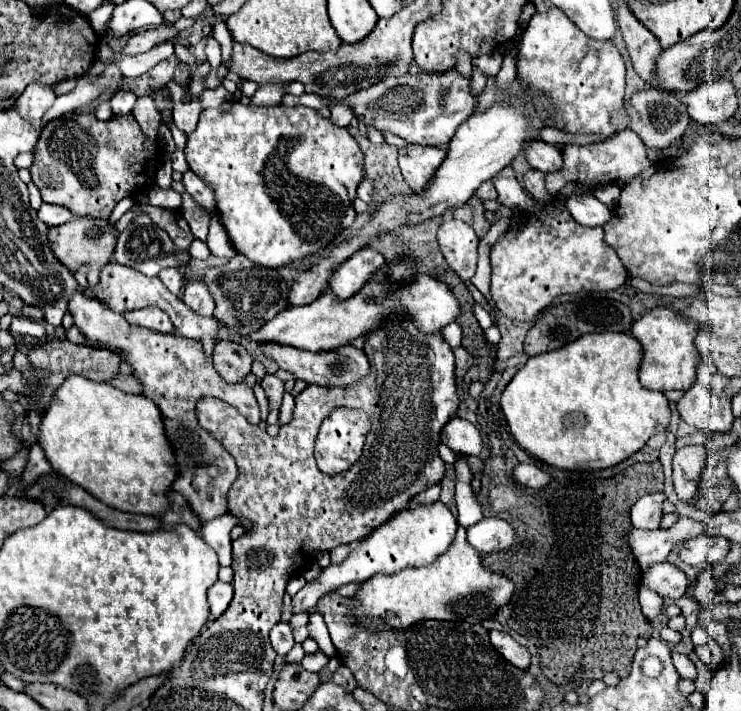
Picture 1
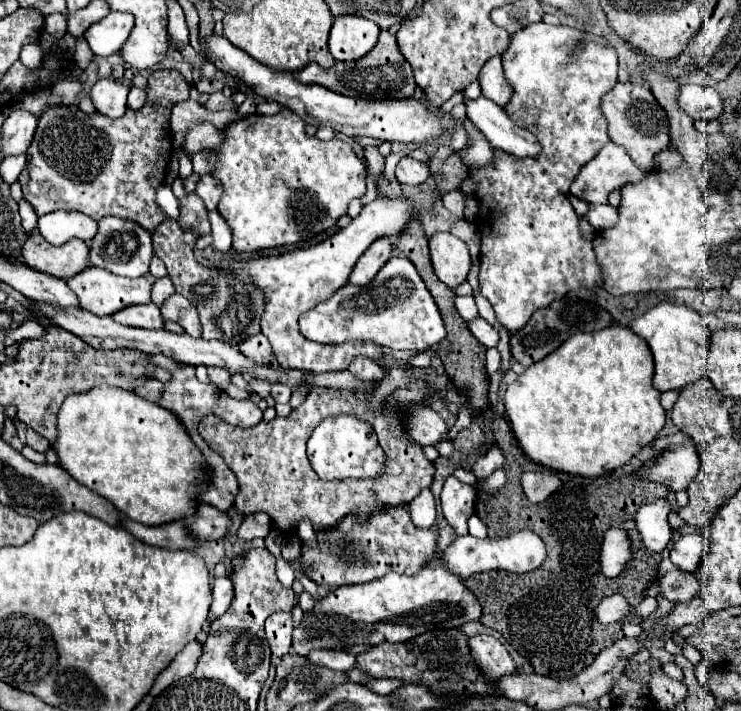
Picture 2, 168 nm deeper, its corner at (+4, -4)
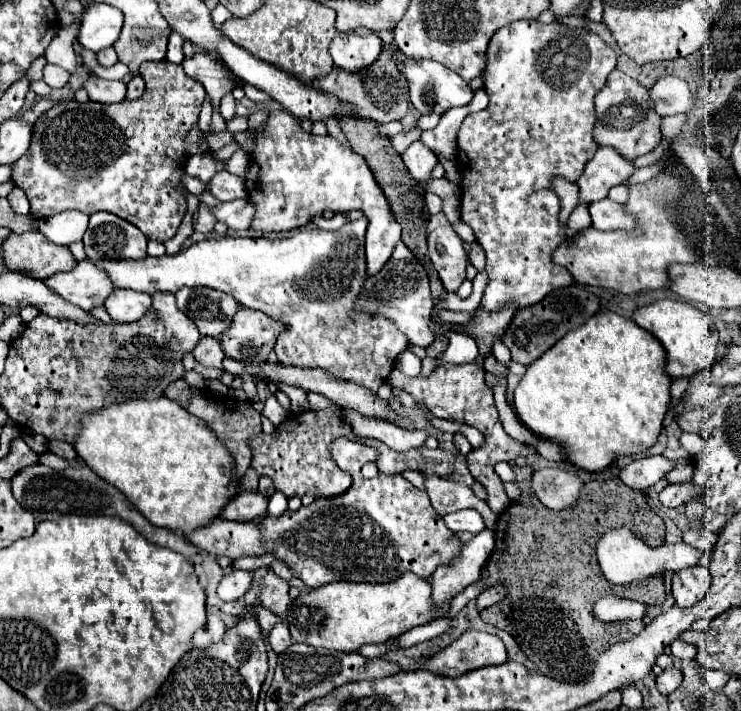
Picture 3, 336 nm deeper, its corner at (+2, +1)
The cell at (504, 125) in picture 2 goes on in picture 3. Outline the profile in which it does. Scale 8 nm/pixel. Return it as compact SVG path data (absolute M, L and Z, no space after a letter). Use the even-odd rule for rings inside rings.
M398 53L396 65L400 67L402 75L408 81L408 93L410 93L412 105L422 115L430 115L430 113L442 115L452 107L468 105L470 99L472 99L472 91L470 91L468 83L464 83L464 79L460 79L454 71L448 71L448 67L444 67L444 65L432 61L432 59L408 59L408 55Z

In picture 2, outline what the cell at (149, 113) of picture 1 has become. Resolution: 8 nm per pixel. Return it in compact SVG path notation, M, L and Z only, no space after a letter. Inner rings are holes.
M130 88L128 108L130 110L140 110L144 104L146 104L146 92L142 88Z

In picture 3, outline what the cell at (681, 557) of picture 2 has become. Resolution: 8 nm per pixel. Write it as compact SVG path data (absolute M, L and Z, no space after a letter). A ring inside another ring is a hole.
M618 527L608 531L600 543L598 543L598 561L600 561L600 569L604 573L604 577L612 583L612 585L626 585L626 583L638 583L638 581L646 581L648 577L654 575L662 575L666 571L678 571L678 569L686 569L692 565L698 565L700 559L704 557L704 553L692 545L682 543L674 543L674 545L662 545L662 547L648 547L644 545L638 537L634 537L626 527Z

